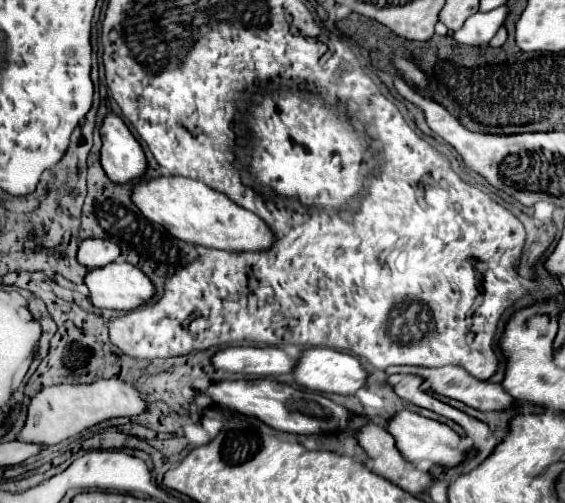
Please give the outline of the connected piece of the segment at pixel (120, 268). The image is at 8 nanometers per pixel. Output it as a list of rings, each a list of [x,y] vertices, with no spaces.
[[[116,261],[88,271],[84,279],[90,289],[90,301],[98,309],[132,311],[154,297],[154,283],[138,267]]]

